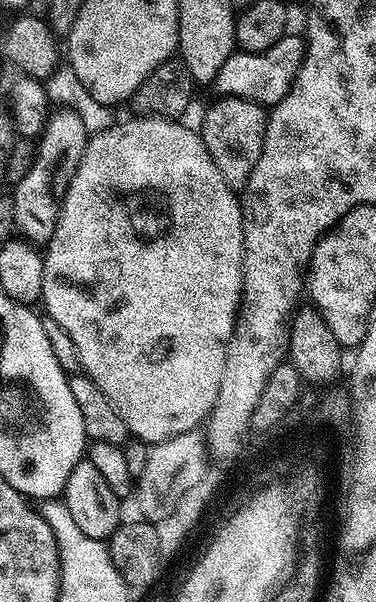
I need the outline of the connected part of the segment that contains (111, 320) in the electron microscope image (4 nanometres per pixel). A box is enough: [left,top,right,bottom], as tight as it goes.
[42,116,244,443]

